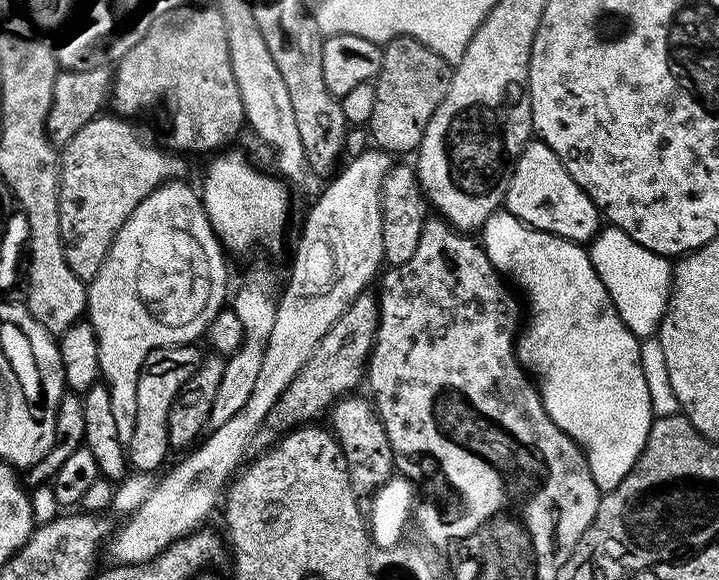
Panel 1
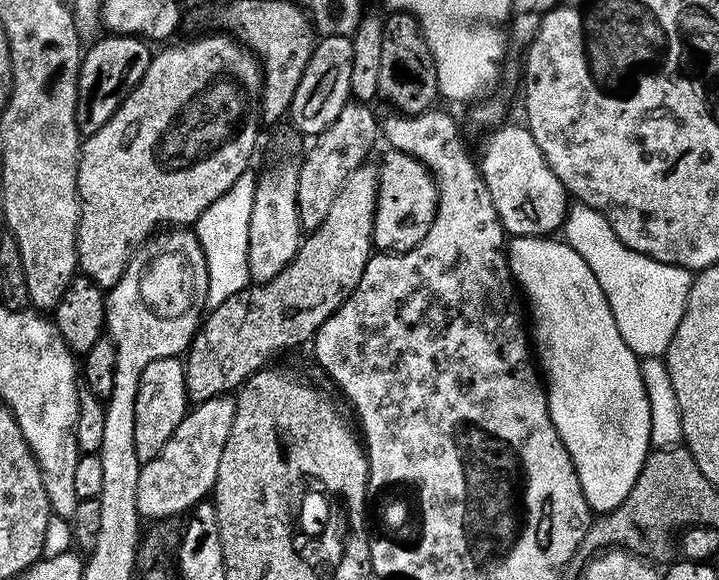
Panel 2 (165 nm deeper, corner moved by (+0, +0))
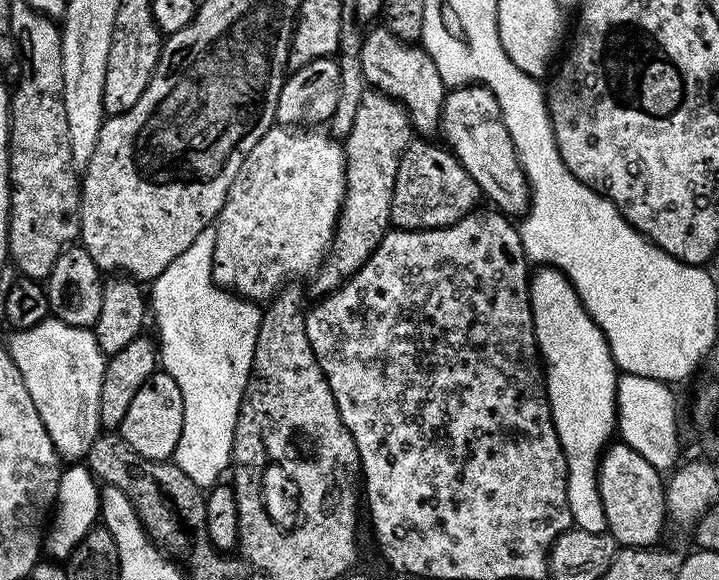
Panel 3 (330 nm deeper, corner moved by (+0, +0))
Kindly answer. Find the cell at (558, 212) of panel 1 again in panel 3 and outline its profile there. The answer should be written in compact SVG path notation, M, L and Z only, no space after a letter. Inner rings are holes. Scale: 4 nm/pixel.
M475 82L451 89L444 98L440 128L448 139L446 144L452 155L459 158L481 193L487 199L489 196L496 203L493 205L505 216L523 217L532 203L532 189L514 150L514 142L500 119L498 98L494 98L491 90Z

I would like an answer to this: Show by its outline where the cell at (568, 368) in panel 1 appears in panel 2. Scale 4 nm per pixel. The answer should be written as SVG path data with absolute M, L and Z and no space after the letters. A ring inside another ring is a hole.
M517 236L507 245L507 250L508 269L512 271L512 278L516 281L519 291L526 297L527 307L528 304L532 307L532 316L530 312L530 336L534 341L535 359L546 377L548 409L552 415L554 426L574 462L574 470L578 474L578 482L582 482L582 494L586 494L586 502L589 508L596 514L614 510L630 494L630 490L644 465L644 459L650 451L650 402L646 398L646 386L642 382L642 374L640 373L641 361L636 353L630 350L630 346L626 346L622 334L618 334L618 322L614 322L610 302L606 302L606 294L603 293L602 286L599 285L594 270L590 270L590 266L582 258L582 254L575 252L563 239L545 238L543 236Z

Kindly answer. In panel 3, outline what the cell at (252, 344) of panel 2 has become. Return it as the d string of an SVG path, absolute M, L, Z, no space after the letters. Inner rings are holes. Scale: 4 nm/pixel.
M366 90L354 114L354 124L350 127L344 149L344 205L340 207L340 217L336 220L336 234L332 237L332 247L323 264L311 281L317 297L323 298L336 291L349 276L352 276L374 254L382 242L384 233L390 228L390 198L394 198L394 178L398 178L398 162L406 146L414 139L414 129L406 110L391 96L375 90Z

